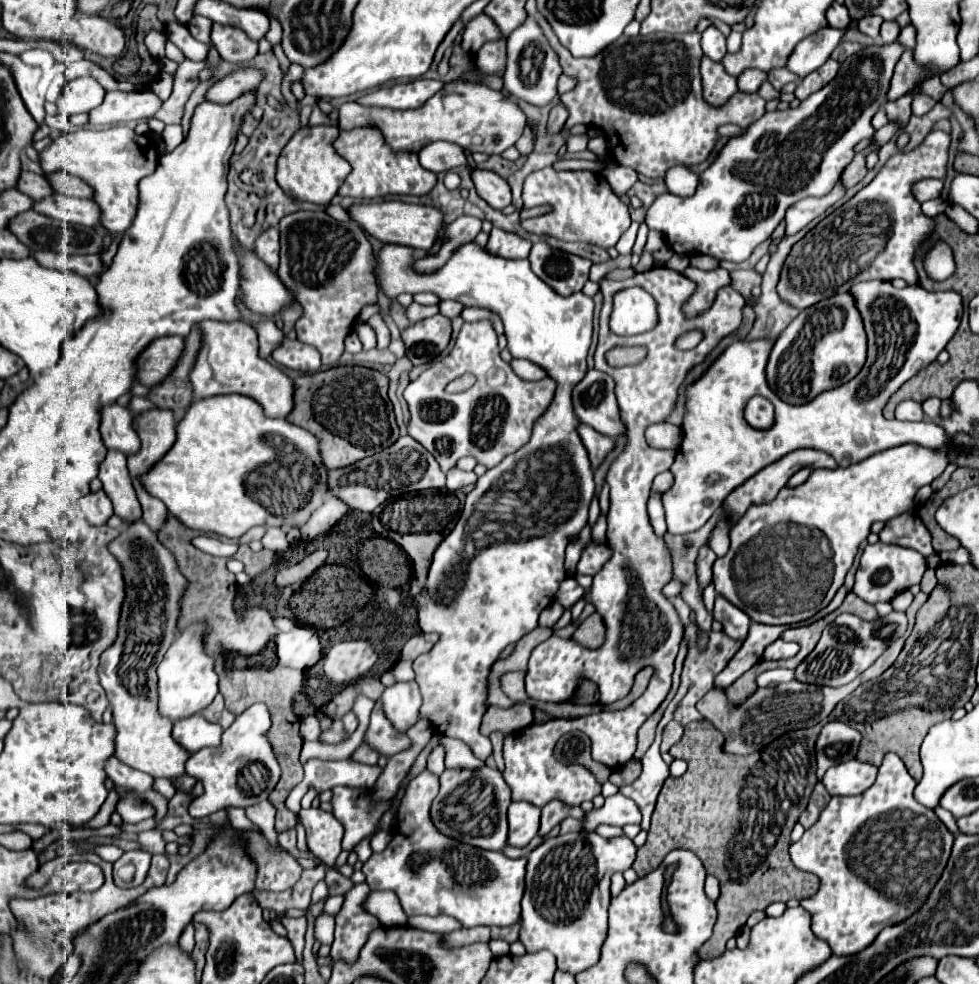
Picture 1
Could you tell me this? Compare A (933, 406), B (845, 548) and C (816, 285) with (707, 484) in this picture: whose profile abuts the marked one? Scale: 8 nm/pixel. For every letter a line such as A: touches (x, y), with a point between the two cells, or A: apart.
A: touches (931, 420)
B: touches (893, 447)
C: touches (869, 280)

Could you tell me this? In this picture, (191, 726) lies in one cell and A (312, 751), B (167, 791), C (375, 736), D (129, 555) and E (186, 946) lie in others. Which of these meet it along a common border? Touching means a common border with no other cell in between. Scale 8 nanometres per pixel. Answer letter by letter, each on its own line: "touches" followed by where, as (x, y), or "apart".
A: apart
B: apart
C: apart
D: touches (177, 741)
E: apart

